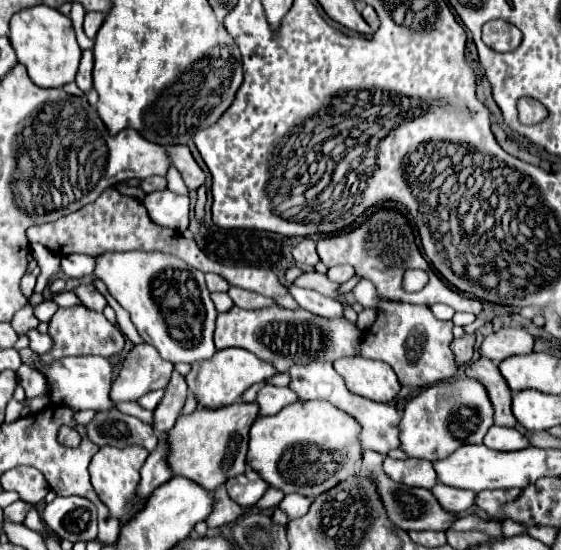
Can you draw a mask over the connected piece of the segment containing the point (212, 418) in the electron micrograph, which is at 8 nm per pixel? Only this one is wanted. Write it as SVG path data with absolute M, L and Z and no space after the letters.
M237 401L235 405L219 409L197 407L191 415L181 415L175 427L167 433L167 465L171 473L187 477L201 485L205 491L215 491L227 479L245 471L249 429L257 419L257 405Z

